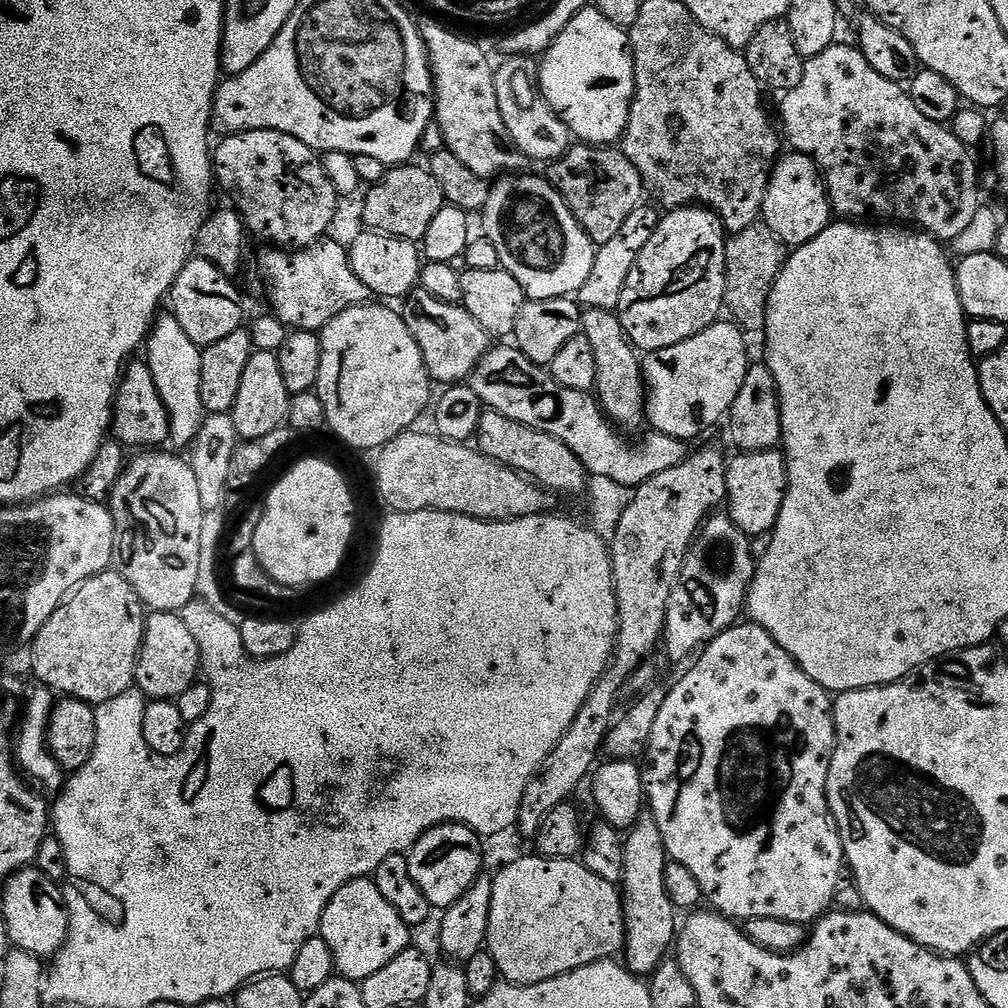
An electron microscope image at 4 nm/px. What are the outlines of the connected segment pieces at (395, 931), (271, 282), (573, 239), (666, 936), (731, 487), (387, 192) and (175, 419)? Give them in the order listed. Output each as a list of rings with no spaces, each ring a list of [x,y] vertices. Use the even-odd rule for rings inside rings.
[[[361,878],[346,882],[346,886],[330,898],[320,919],[318,935],[330,946],[337,973],[343,979],[359,982],[394,962],[394,958],[413,943],[414,932],[398,918],[398,910],[382,898],[382,890],[378,890],[375,879]]]
[[[321,239],[309,248],[301,248],[291,254],[264,256],[260,260],[260,276],[268,287],[268,300],[272,303],[271,311],[292,330],[323,330],[338,314],[356,307],[357,304],[369,303],[370,293],[362,286],[362,278],[354,274],[350,266],[347,247],[336,240]]]
[[[504,174],[489,187],[488,201],[482,210],[483,235],[490,242],[494,242],[500,267],[520,283],[527,299],[549,300],[579,294],[582,286],[586,286],[586,278],[590,278],[590,270],[594,270],[597,245],[584,233],[582,226],[560,196],[559,190],[549,184],[543,175],[528,175]]]
[[[641,814],[633,828],[624,836],[624,946],[622,960],[629,972],[641,978],[651,977],[669,955],[678,935],[678,909],[666,894],[666,866],[668,854],[662,842],[662,830],[650,814]]]
[[[771,448],[757,452],[740,452],[726,464],[726,515],[749,538],[767,537],[778,522],[787,485],[788,467],[783,451]]]
[[[409,162],[389,167],[382,179],[367,189],[368,197],[364,200],[365,229],[387,232],[403,240],[423,241],[426,230],[430,230],[430,222],[434,222],[434,214],[445,207],[446,201],[431,171],[427,167],[415,168],[414,165]]]
[[[171,314],[157,315],[148,334],[146,352],[147,348],[146,363],[150,374],[154,374],[154,386],[158,386],[158,394],[170,418],[171,443],[187,449],[196,441],[206,415],[202,406],[202,349],[190,342],[186,330],[182,330],[178,323],[178,318]]]

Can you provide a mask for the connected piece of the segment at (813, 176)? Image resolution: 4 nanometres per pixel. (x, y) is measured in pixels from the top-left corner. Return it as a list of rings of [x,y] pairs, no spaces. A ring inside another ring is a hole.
[[[789,151],[789,156],[781,155],[772,166],[772,177],[766,190],[762,223],[780,239],[785,246],[799,246],[810,242],[833,219],[832,205],[828,203],[828,190],[824,178],[814,161],[801,154]]]

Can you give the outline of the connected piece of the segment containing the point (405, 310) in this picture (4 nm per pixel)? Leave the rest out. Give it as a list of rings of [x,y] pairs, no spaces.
[[[417,286],[403,297],[398,311],[406,322],[406,330],[410,330],[414,342],[418,342],[418,350],[422,350],[422,362],[429,380],[437,385],[456,386],[467,381],[488,352],[490,337],[487,330],[478,326],[478,322],[474,322],[471,314],[460,304],[438,302],[434,294],[426,294],[424,288]]]

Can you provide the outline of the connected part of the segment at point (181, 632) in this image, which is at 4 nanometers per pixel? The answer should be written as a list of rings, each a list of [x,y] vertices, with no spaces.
[[[149,611],[144,622],[144,641],[136,660],[135,687],[141,693],[144,691],[149,701],[175,701],[182,690],[197,683],[201,668],[198,642],[194,642],[194,634],[190,634],[183,615],[180,612]]]

